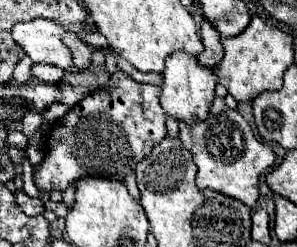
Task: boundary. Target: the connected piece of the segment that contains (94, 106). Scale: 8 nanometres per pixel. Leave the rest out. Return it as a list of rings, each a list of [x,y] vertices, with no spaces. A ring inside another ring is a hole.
[[[110,48],[106,54],[106,68],[110,72],[110,88],[96,92],[98,98],[84,98],[76,106],[68,110],[64,118],[54,122],[50,134],[46,136],[46,156],[40,166],[34,170],[34,182],[40,190],[66,190],[66,186],[74,184],[76,178],[82,176],[104,176],[104,178],[124,178],[132,166],[144,158],[152,146],[156,146],[164,134],[166,134],[166,124],[164,124],[164,108],[160,106],[160,88],[152,84],[140,84],[126,76],[116,65],[116,57],[120,55],[116,50]]]

